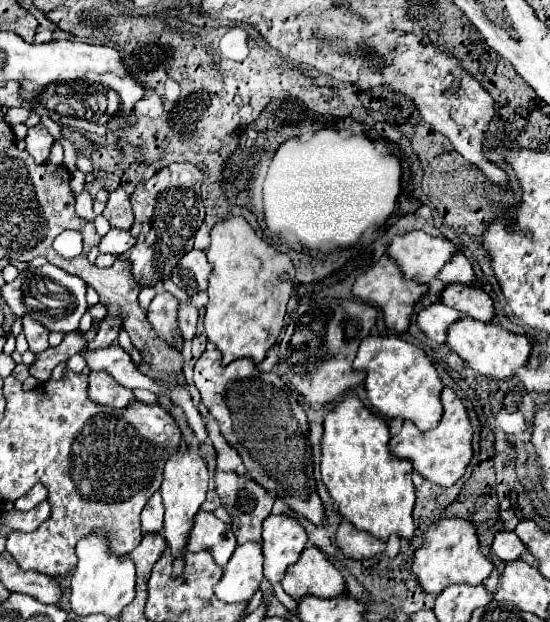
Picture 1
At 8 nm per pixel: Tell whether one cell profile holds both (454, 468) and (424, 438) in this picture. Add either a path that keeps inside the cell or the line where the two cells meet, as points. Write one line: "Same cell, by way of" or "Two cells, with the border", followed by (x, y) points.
Same cell, by way of (439, 454)

